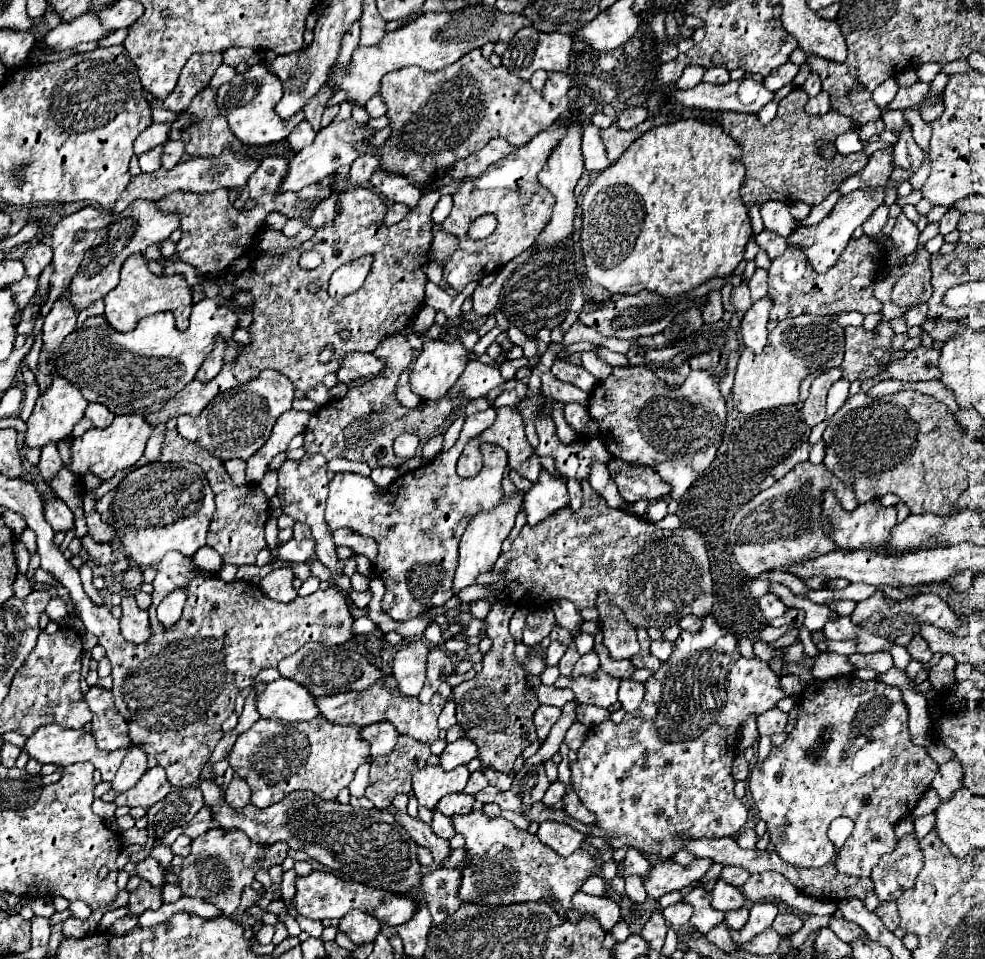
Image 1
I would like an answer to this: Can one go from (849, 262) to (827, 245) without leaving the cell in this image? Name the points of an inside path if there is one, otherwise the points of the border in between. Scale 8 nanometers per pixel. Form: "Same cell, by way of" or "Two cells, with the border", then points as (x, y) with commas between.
Two cells, with the border (788, 247), (796, 246), (800, 248), (807, 257), (808, 263), (815, 269), (815, 272), (825, 273), (839, 261), (841, 254), (845, 251), (852, 237)

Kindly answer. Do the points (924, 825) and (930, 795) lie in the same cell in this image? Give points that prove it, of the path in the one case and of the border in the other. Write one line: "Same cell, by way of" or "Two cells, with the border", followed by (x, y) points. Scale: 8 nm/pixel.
Two cells, with the border (915, 818), (920, 818), (921, 816), (924, 816), (925, 814), (930, 814), (931, 812), (933, 812), (933, 810), (936, 810)

